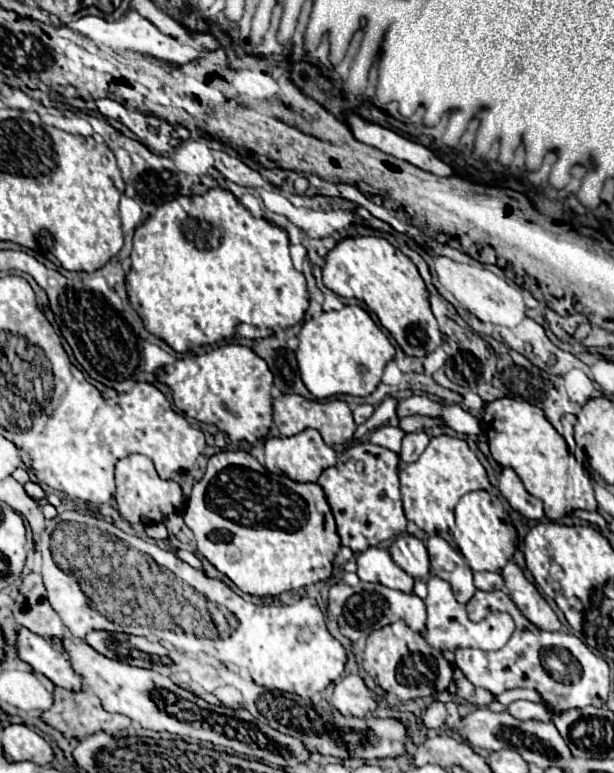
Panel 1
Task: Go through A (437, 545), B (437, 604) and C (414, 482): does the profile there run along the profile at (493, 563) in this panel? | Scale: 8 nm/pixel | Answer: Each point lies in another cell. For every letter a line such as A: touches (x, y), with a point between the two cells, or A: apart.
A: touches (465, 558)
B: apart
C: touches (459, 500)

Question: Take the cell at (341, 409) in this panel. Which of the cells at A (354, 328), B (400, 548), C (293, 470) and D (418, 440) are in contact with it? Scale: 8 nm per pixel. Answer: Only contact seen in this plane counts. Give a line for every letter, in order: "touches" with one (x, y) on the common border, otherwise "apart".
A: touches (327, 398)
B: apart
C: touches (306, 429)
D: apart

